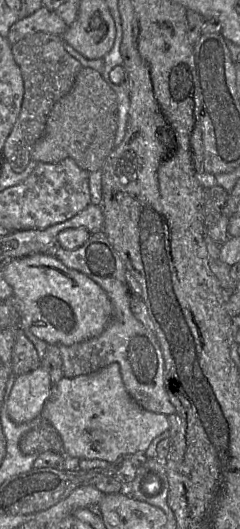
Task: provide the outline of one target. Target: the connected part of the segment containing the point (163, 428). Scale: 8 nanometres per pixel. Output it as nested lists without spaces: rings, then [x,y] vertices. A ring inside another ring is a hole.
[[[111,363],[95,372],[73,378],[63,377],[52,386],[52,392],[41,415],[59,433],[63,442],[63,454],[78,459],[100,459],[119,463],[126,455],[144,453],[151,441],[167,432],[169,421],[165,414],[143,409],[126,390],[118,363]]]

